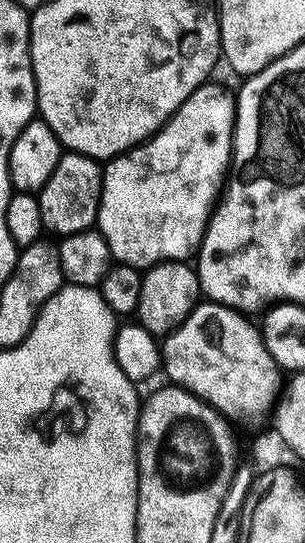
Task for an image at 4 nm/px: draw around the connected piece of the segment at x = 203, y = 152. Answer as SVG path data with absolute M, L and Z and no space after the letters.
M208 82L198 88L195 93L183 105L167 119L167 123L151 137L145 140L131 151L115 156L112 160L102 165L103 189L101 190L101 202L99 203L99 218L97 231L105 238L105 242L111 251L112 261L128 264L140 270L152 268L154 264L163 264L167 260L182 260L194 257L203 242L203 235L207 229L207 222L211 219L212 211L221 195L221 189L229 175L231 165L231 139L235 133L235 96L227 93L223 88L214 88L214 83Z

